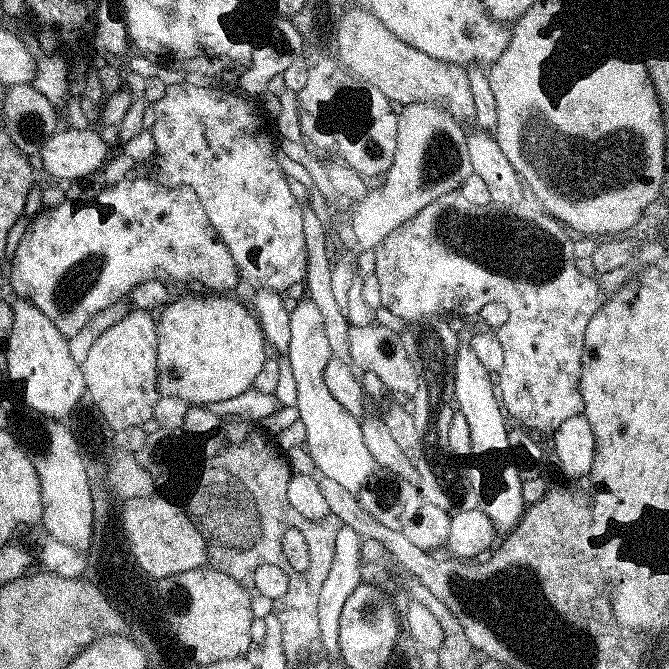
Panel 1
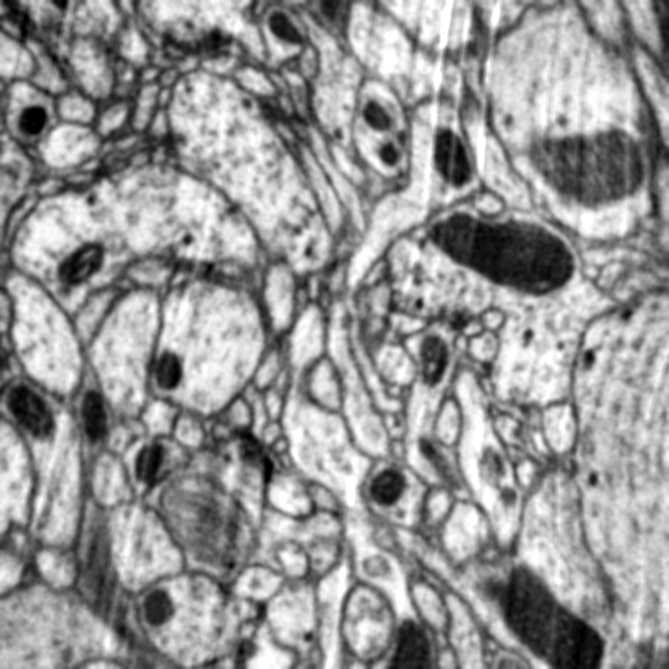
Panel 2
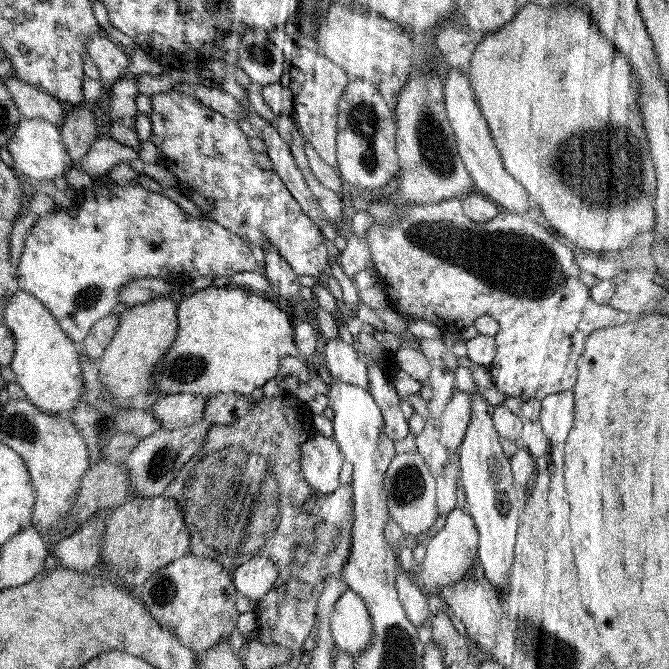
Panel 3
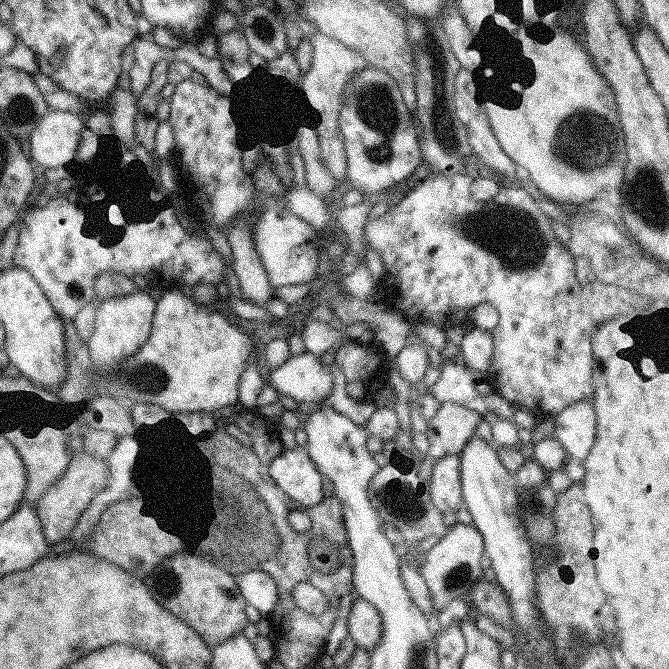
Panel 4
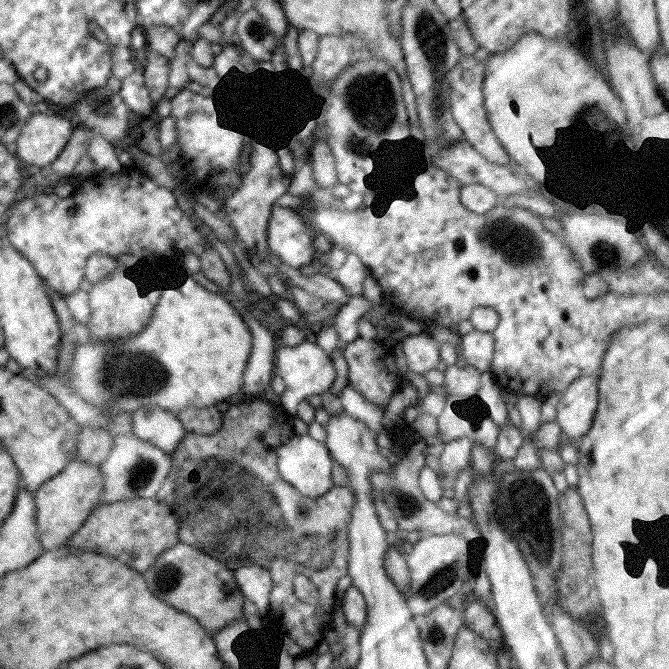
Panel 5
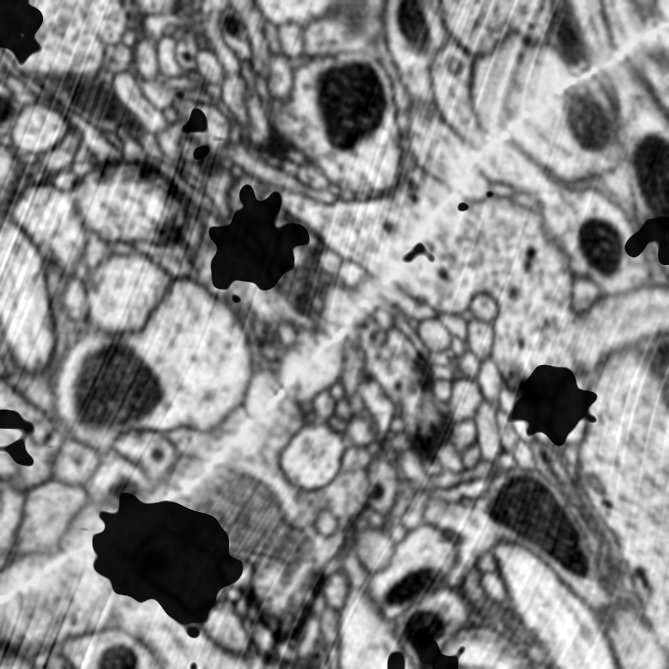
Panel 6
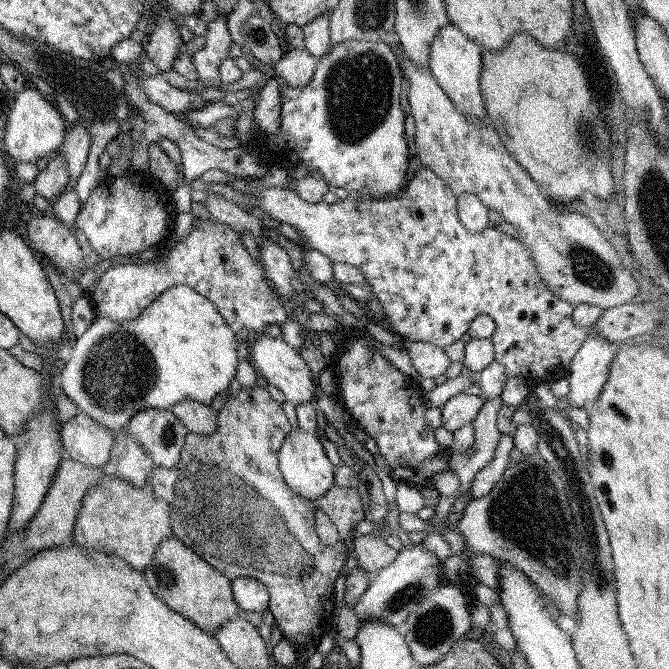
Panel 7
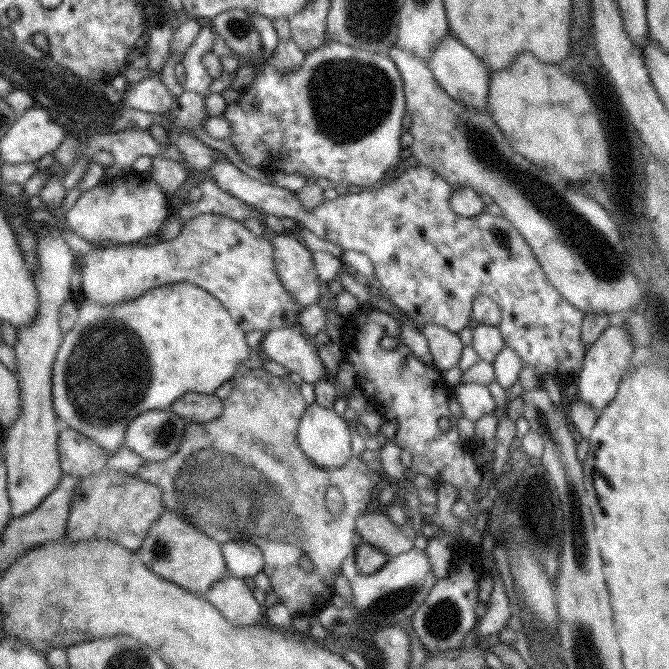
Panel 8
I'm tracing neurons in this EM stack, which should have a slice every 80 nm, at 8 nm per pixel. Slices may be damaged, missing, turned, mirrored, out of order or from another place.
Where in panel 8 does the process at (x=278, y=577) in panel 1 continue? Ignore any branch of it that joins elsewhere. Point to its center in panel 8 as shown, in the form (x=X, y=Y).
(x=245, y=561)

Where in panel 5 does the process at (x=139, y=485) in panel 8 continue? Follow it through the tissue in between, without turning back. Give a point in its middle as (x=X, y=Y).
(x=136, y=532)

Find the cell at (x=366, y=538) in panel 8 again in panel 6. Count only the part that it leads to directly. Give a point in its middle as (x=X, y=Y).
(x=374, y=549)

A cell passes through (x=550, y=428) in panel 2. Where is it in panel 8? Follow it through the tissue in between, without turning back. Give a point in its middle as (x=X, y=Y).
(x=606, y=363)

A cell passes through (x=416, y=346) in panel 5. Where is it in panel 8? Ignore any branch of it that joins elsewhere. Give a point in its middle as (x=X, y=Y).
(x=445, y=346)

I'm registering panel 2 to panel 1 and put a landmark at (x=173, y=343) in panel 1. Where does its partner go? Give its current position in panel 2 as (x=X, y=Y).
(x=174, y=336)

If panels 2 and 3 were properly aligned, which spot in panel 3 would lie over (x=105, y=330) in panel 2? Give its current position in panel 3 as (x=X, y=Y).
(x=115, y=353)

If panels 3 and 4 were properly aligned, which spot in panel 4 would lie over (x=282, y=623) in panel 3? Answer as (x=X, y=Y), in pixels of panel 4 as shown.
(x=299, y=632)

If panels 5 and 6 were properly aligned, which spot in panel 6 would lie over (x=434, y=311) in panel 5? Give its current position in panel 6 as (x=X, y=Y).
(x=440, y=298)

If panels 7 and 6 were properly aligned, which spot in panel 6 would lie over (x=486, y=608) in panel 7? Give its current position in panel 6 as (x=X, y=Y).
(x=492, y=597)

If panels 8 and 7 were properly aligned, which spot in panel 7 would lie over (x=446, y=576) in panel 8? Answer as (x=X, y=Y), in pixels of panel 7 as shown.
(x=437, y=581)

